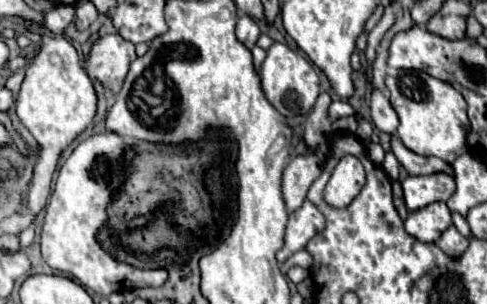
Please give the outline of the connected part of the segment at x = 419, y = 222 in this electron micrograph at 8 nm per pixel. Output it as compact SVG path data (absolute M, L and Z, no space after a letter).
M433 203L433 205L427 205L425 209L419 209L417 213L409 213L405 221L405 231L421 243L435 243L447 227L451 227L451 211L445 203Z

